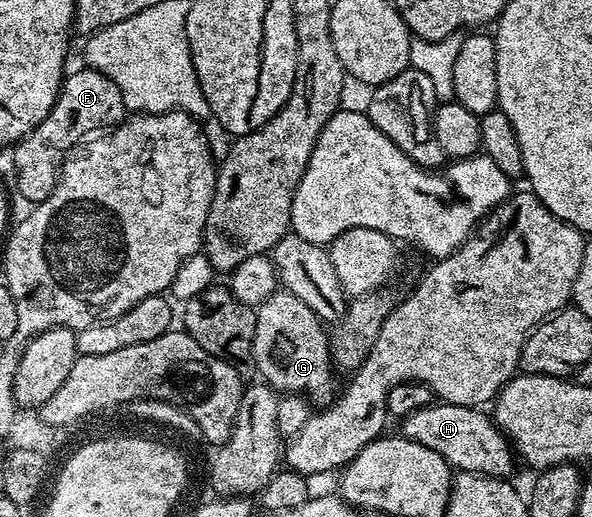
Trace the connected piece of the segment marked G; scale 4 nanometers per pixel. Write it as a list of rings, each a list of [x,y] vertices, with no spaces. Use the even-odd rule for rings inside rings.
[[[278,290],[255,308],[255,332],[251,347],[251,360],[261,371],[261,380],[274,393],[306,392],[309,396],[325,396],[333,388],[329,377],[331,349],[322,321],[299,302],[290,292]]]

